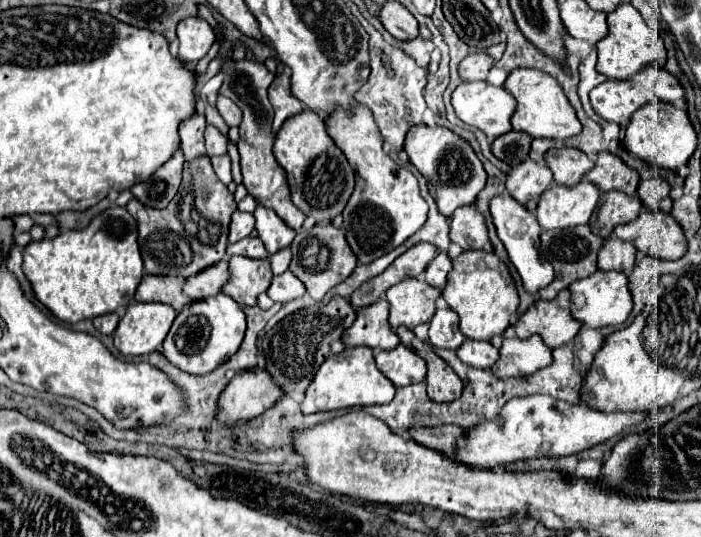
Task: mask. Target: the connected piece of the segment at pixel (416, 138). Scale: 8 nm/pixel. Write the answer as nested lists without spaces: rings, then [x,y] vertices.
[[[425,124],[413,126],[405,138],[405,152],[409,154],[411,164],[427,178],[429,192],[435,198],[439,212],[445,216],[451,216],[459,206],[473,204],[487,180],[483,164],[475,156],[469,142],[447,128],[429,128]]]

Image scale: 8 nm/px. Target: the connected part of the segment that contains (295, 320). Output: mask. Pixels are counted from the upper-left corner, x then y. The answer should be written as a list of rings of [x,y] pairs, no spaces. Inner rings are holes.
[[[333,296],[329,304],[303,308],[299,312],[289,314],[279,324],[275,324],[263,338],[261,350],[265,354],[265,368],[275,378],[275,382],[287,392],[305,392],[311,384],[319,366],[335,352],[333,342],[341,340],[341,334],[353,324],[355,310],[351,308],[349,300],[341,296]]]

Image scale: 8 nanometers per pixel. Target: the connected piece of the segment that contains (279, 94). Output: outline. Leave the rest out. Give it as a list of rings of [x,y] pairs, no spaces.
[[[283,72],[281,76],[277,76],[271,86],[269,86],[269,100],[275,108],[275,120],[273,120],[273,132],[277,134],[277,130],[281,128],[281,124],[289,118],[295,116],[297,112],[303,110],[303,102],[297,100],[291,94],[291,84],[289,84],[289,74]]]

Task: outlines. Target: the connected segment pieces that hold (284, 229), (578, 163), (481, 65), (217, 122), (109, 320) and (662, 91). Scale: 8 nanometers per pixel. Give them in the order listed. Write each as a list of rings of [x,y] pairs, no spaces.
[[[257,206],[255,218],[257,218],[257,224],[255,224],[257,234],[263,240],[269,254],[275,254],[275,252],[287,248],[291,244],[291,240],[295,238],[295,232],[271,208]]]
[[[569,146],[551,148],[545,154],[545,162],[553,172],[555,182],[563,186],[577,184],[583,178],[583,174],[587,174],[593,168],[593,162],[587,158],[587,154]]]
[[[485,52],[469,54],[461,60],[459,64],[459,76],[463,82],[473,82],[473,80],[485,80],[487,72],[493,66],[493,58]]]
[[[206,105],[205,116],[206,116],[206,121],[207,121],[208,124],[214,125],[225,136],[227,136],[227,133],[229,131],[229,127],[227,126],[227,124],[225,123],[223,118],[220,116],[216,107],[211,107],[209,105]]]
[[[117,312],[93,318],[93,326],[95,326],[101,334],[113,334],[115,328],[117,328],[117,324],[119,324],[119,314],[117,314]]]
[[[665,68],[659,72],[659,80],[655,84],[655,94],[665,100],[665,102],[675,102],[679,96],[681,96],[681,84],[679,80],[667,72]]]

